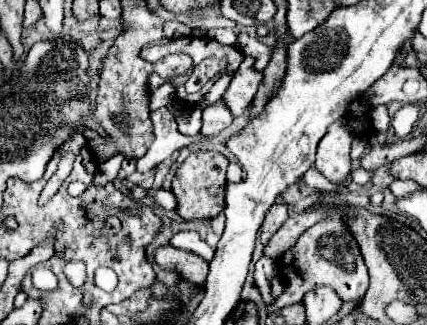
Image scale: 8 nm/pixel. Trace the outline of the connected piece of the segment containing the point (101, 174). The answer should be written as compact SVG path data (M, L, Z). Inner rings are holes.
M116 154L103 164L99 165L95 175L97 180L95 183L106 184L107 182L112 182L117 177L123 160L124 156L122 154Z

